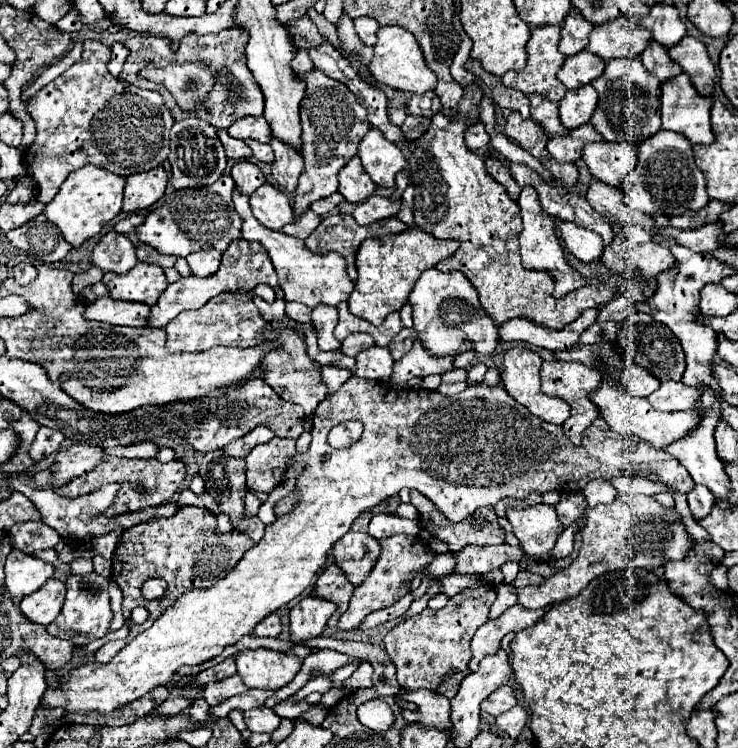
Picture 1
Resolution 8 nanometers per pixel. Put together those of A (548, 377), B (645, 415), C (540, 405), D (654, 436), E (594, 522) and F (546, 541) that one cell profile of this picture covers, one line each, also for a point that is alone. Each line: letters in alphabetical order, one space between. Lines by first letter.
A
B D
C
E
F

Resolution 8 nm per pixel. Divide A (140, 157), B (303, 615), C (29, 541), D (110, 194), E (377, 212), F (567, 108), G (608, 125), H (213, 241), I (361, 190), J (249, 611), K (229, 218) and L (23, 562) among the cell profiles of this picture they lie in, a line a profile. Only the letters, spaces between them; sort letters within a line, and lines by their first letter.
A
B
C
D
E
F
G
H K
I
J
L

